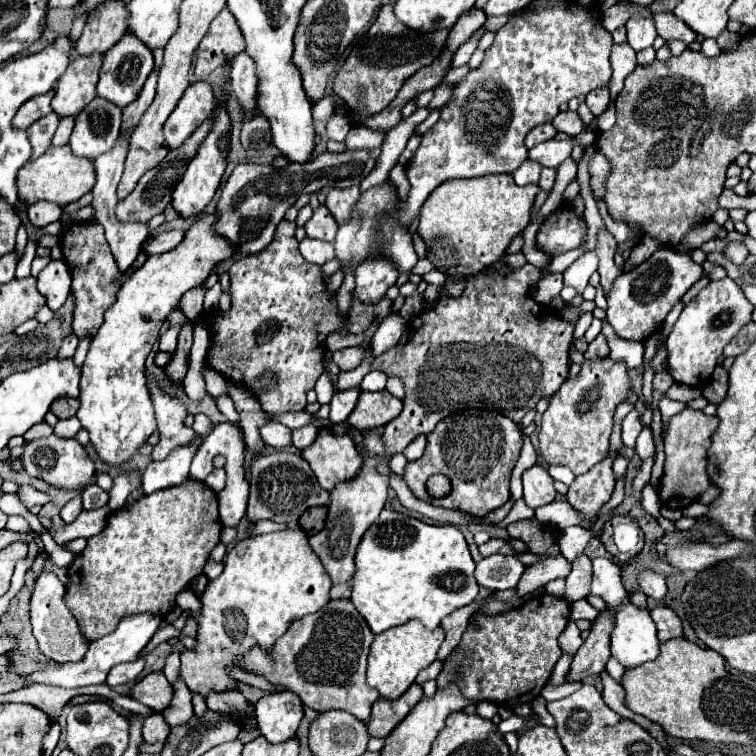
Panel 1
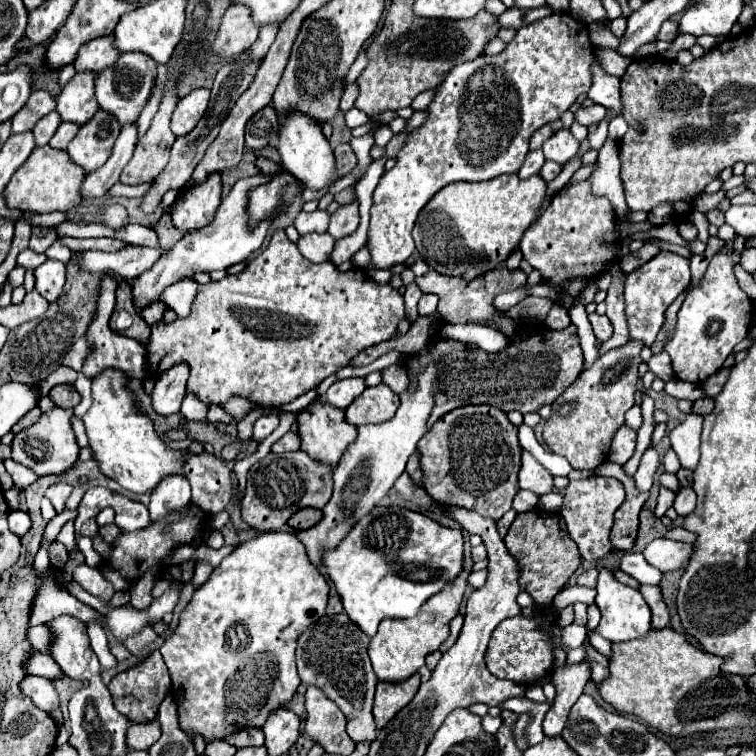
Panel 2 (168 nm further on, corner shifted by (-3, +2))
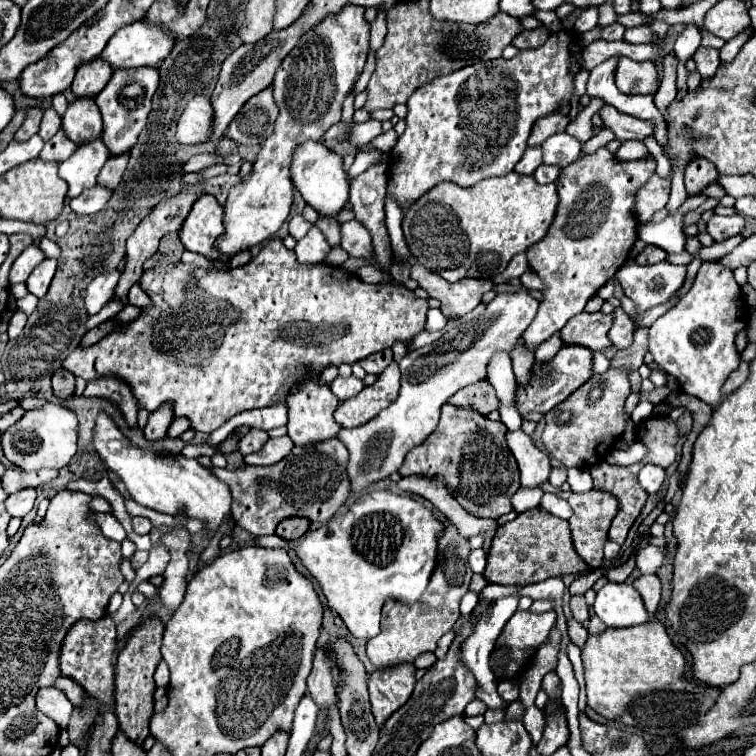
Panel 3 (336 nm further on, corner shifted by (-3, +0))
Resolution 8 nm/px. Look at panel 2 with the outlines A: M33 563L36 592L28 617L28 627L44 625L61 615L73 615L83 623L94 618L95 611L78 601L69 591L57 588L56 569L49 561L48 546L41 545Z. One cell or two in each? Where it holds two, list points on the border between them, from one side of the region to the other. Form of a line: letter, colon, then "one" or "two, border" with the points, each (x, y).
A: one

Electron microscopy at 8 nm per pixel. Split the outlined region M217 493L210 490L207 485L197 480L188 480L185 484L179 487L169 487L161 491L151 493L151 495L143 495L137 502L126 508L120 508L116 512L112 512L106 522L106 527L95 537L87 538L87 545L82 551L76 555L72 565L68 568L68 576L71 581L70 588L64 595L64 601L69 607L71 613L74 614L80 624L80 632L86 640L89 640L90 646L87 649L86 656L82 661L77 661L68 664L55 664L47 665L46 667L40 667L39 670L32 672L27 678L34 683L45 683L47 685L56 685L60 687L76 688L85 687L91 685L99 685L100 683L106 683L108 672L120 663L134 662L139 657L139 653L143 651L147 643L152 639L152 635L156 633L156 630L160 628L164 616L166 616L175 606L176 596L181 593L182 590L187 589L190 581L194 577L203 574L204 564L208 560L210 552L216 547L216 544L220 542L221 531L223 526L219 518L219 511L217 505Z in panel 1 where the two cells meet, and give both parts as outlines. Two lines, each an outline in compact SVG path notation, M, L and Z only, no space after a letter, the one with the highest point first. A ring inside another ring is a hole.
M191 479L179 487L169 487L168 489L151 493L151 495L144 494L143 497L137 502L134 502L130 507L123 507L116 512L112 512L110 517L108 517L105 529L95 537L87 538L87 545L84 551L76 555L72 565L68 568L68 576L71 584L64 595L64 601L80 624L81 635L83 635L86 640L92 642L99 637L112 633L114 629L117 628L119 621L125 616L134 616L136 613L145 612L157 614L157 616L166 616L176 606L176 596L179 595L182 590L188 588L190 581L192 581L194 577L203 574L204 564L208 560L210 552L216 547L216 544L220 542L223 526L219 518L216 495L217 493L210 490L203 482Z
M150 612L136 613L134 616L125 616L119 621L118 626L112 633L99 637L90 643L86 656L82 661L68 664L55 664L40 667L32 672L27 678L34 683L45 683L60 687L76 688L106 683L108 672L120 663L134 662L139 657L147 643L152 639L152 635L160 628L164 616L157 616Z

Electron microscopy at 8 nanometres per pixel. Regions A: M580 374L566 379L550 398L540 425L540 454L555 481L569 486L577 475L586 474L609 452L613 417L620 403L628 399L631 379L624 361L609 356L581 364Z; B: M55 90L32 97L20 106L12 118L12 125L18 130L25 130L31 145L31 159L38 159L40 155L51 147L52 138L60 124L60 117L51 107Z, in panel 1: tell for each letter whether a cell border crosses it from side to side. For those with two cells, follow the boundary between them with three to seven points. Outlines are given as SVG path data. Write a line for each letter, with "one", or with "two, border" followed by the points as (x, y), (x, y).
A: two, border (547, 466), (564, 464), (571, 470), (574, 476)
B: two, border (52, 112), (50, 111), (38, 118), (25, 130)

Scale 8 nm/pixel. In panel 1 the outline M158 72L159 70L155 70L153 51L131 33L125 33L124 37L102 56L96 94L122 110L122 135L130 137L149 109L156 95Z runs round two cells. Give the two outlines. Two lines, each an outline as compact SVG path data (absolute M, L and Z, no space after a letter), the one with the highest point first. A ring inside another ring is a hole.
M125 33L124 37L102 56L96 94L123 110L130 102L138 98L152 70L155 70L153 51L133 34Z
M152 70L150 76L143 85L142 92L138 94L138 98L135 98L133 102L130 102L126 108L122 110L121 118L121 134L130 137L140 124L140 120L149 109L150 104L154 100L156 95L156 86L158 81L159 70Z

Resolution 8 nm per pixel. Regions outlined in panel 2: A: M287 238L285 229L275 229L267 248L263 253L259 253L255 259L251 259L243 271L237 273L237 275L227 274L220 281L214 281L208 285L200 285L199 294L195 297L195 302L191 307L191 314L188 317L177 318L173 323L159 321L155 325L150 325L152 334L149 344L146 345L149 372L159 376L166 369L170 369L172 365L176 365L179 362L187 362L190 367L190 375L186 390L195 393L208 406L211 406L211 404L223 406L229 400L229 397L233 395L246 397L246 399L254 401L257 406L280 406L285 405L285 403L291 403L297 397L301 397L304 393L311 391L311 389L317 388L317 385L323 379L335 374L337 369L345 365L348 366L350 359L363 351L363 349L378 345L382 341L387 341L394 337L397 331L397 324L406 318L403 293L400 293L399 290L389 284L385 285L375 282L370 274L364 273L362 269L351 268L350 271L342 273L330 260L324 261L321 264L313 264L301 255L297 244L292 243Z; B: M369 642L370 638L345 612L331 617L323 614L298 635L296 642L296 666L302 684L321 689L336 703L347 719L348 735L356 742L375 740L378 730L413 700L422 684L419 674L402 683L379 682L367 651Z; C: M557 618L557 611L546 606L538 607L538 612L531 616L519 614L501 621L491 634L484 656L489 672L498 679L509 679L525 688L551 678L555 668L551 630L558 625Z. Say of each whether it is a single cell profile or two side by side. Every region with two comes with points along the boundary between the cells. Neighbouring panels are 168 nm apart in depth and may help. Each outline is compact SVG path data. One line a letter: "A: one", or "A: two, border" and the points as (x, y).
A: one
B: two, border (379, 682), (375, 687), (371, 707), (372, 717), (378, 729)
C: one

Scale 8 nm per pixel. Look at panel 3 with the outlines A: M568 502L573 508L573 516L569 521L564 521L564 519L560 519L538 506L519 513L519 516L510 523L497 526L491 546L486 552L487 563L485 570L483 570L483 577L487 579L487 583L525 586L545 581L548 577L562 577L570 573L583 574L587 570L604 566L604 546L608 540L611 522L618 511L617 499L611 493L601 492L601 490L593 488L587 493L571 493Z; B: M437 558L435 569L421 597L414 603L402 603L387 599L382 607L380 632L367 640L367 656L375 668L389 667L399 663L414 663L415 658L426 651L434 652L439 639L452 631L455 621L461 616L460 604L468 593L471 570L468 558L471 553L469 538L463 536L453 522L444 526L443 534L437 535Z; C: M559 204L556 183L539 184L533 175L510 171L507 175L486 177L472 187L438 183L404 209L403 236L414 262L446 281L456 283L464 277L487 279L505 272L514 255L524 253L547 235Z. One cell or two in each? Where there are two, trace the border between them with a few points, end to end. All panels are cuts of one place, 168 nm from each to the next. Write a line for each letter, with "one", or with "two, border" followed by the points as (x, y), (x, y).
A: two, border (568, 521), (573, 551), (587, 569)
B: one
C: one

